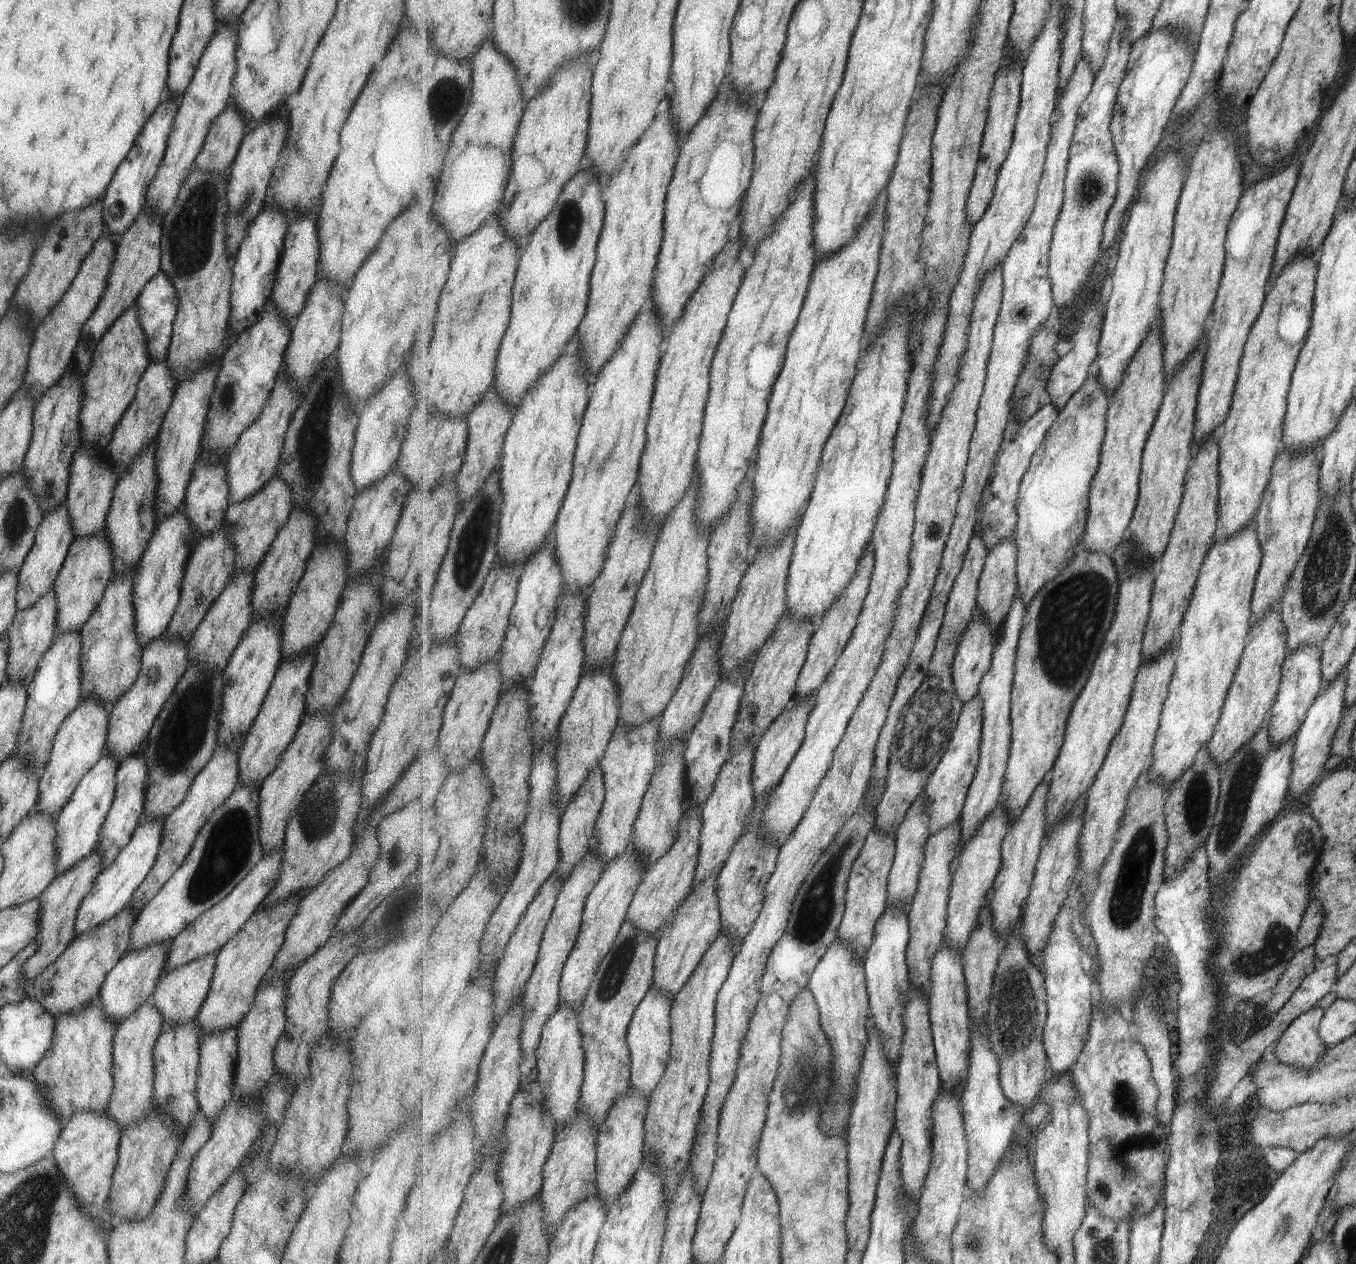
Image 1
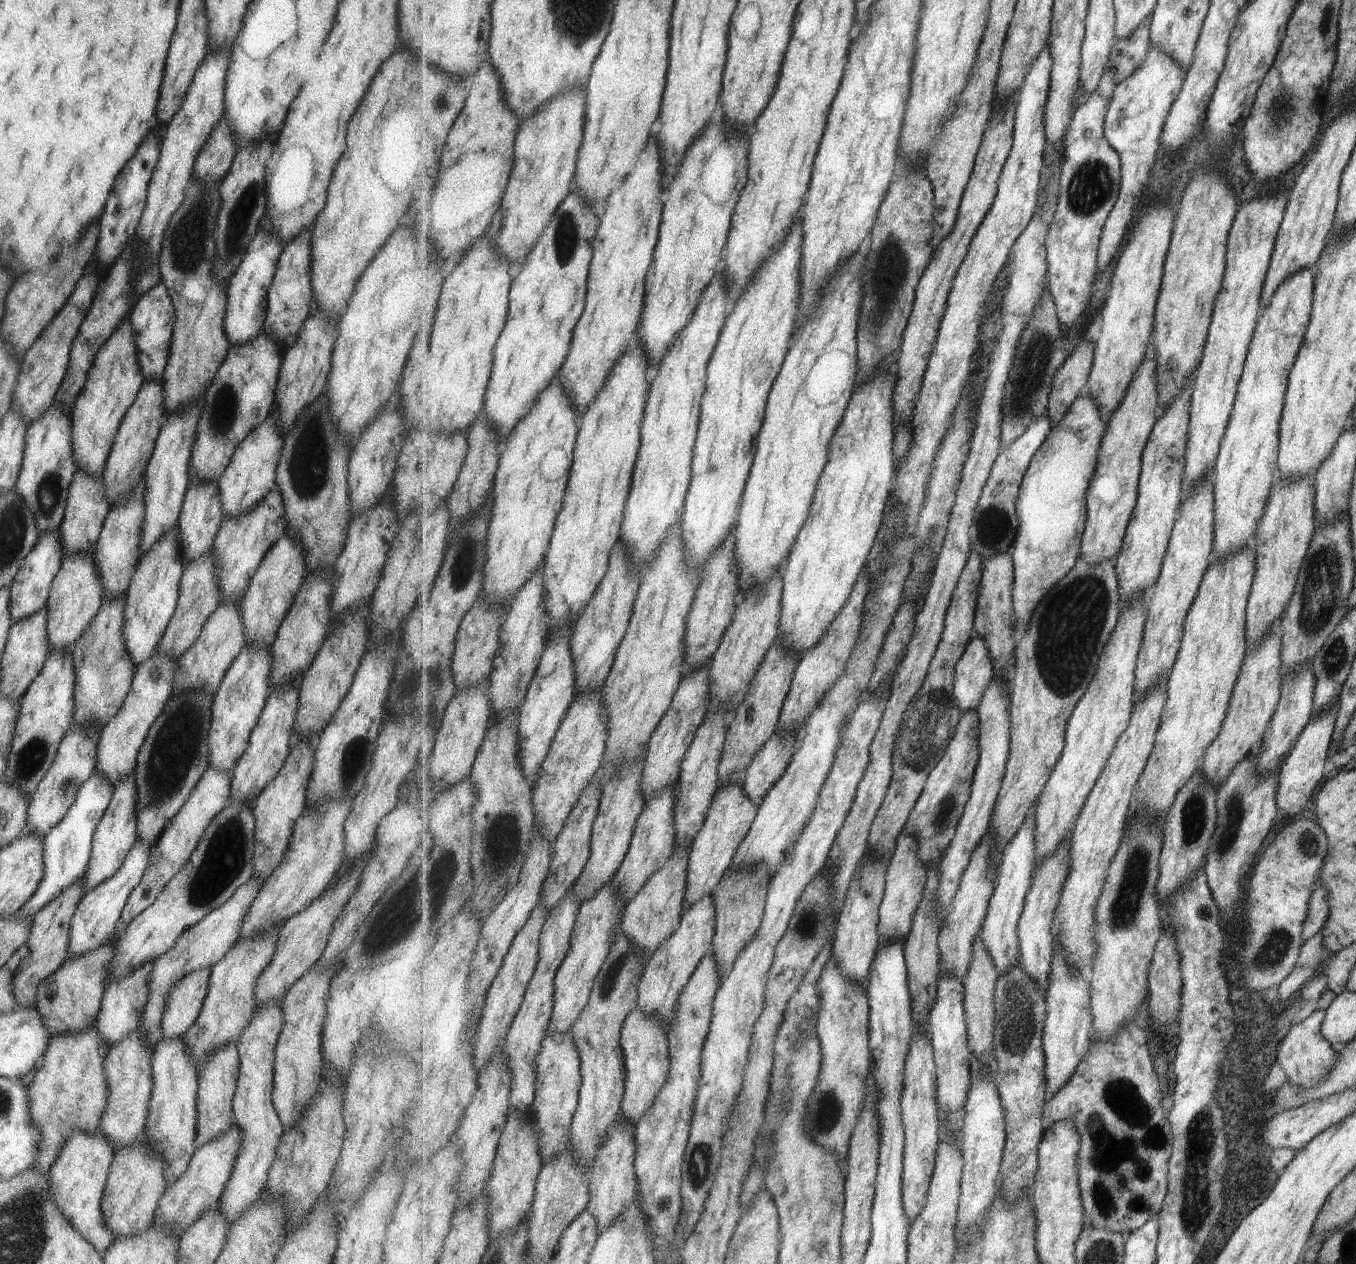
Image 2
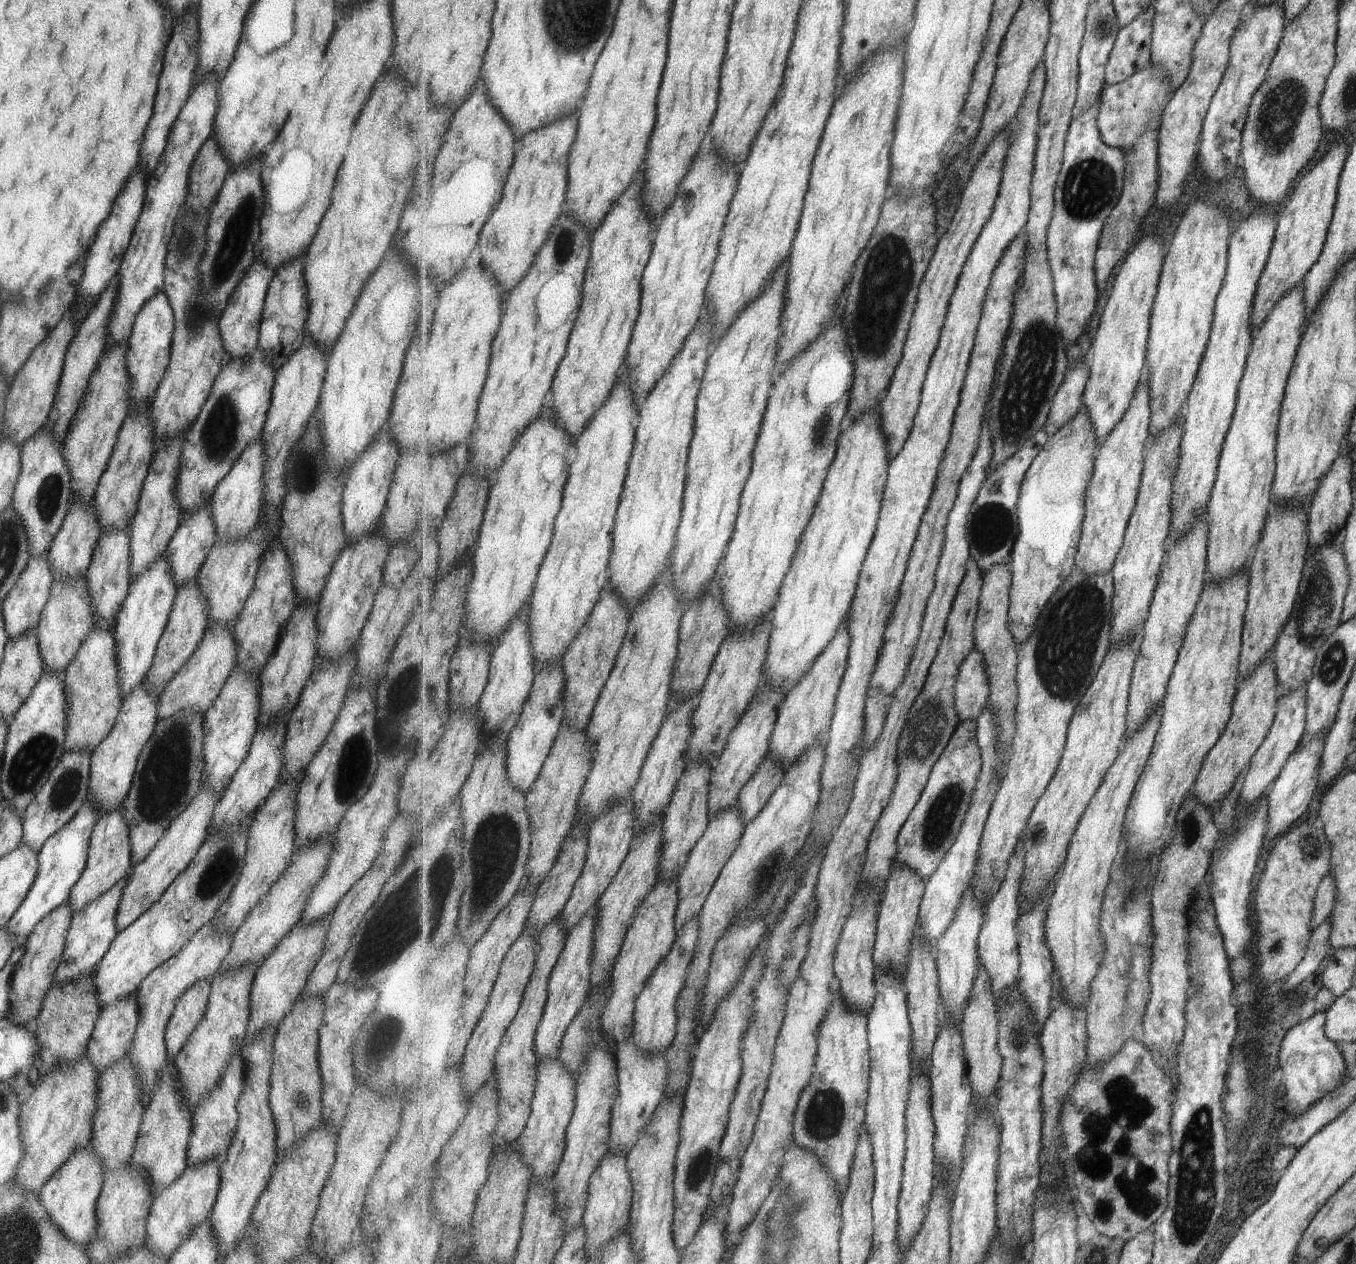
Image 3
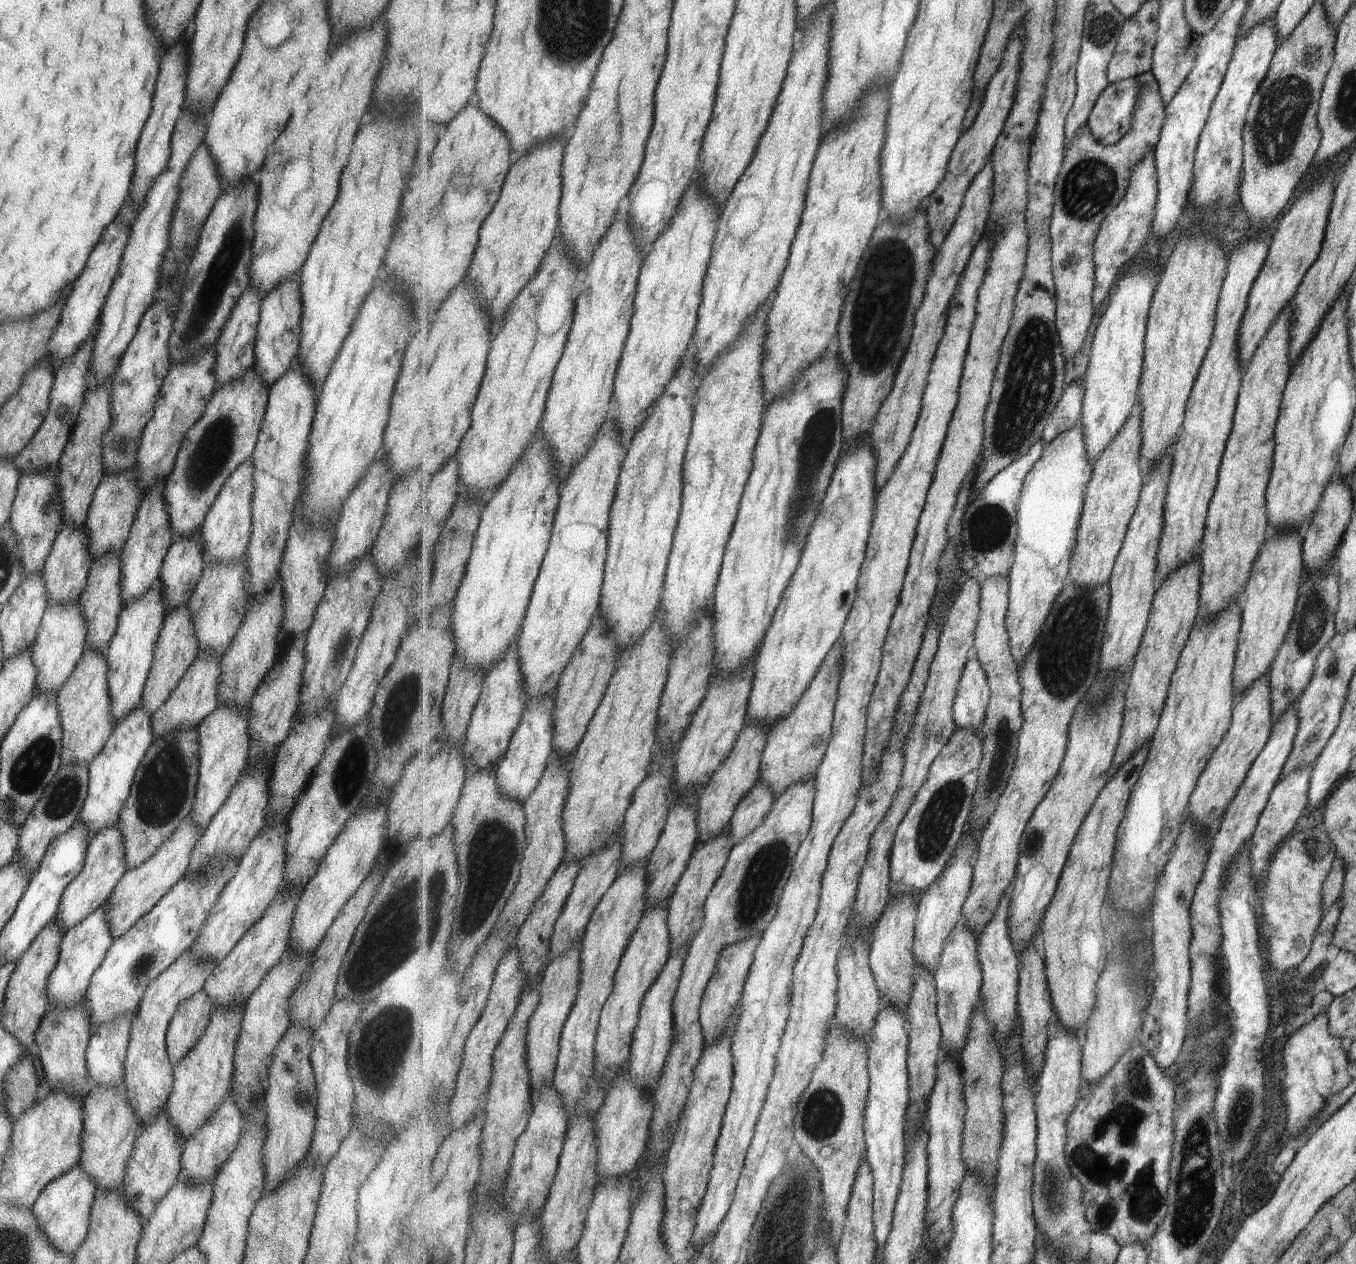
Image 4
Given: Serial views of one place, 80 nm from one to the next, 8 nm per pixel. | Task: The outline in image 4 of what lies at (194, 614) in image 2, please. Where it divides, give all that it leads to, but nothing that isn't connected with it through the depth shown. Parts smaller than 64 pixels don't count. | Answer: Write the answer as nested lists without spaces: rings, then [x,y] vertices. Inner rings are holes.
[[[186,604],[166,612],[154,644],[152,663],[142,686],[140,704],[149,716],[168,699],[169,693],[175,688],[181,675],[193,662],[198,654],[198,644],[196,642],[197,639],[194,638],[192,622]]]

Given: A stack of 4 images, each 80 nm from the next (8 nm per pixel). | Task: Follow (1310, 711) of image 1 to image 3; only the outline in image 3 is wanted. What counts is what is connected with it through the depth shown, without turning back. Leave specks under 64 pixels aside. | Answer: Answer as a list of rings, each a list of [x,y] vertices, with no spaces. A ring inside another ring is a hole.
[[[1317,732],[1315,736],[1303,740],[1295,748],[1289,758],[1285,760],[1283,768],[1279,772],[1277,778],[1267,791],[1268,801],[1268,828],[1266,830],[1265,841],[1270,841],[1277,835],[1281,835],[1283,831],[1289,830],[1289,826],[1297,820],[1307,807],[1313,792],[1317,789],[1317,774],[1319,774],[1319,760],[1321,760],[1321,752],[1323,752],[1323,742],[1328,732]]]

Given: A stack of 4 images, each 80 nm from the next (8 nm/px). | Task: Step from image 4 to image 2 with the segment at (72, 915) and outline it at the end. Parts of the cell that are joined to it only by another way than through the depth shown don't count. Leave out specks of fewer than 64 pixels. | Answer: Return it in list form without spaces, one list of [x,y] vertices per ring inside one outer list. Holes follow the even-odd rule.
[[[135,768],[123,780],[112,785],[112,796],[109,804],[107,804],[101,820],[95,826],[91,844],[91,858],[89,858],[83,875],[83,895],[85,892],[93,890],[101,880],[107,880],[109,876],[113,876],[113,872],[117,872],[117,868],[121,866],[123,858],[127,855],[127,850],[136,840],[133,804],[135,804]]]

